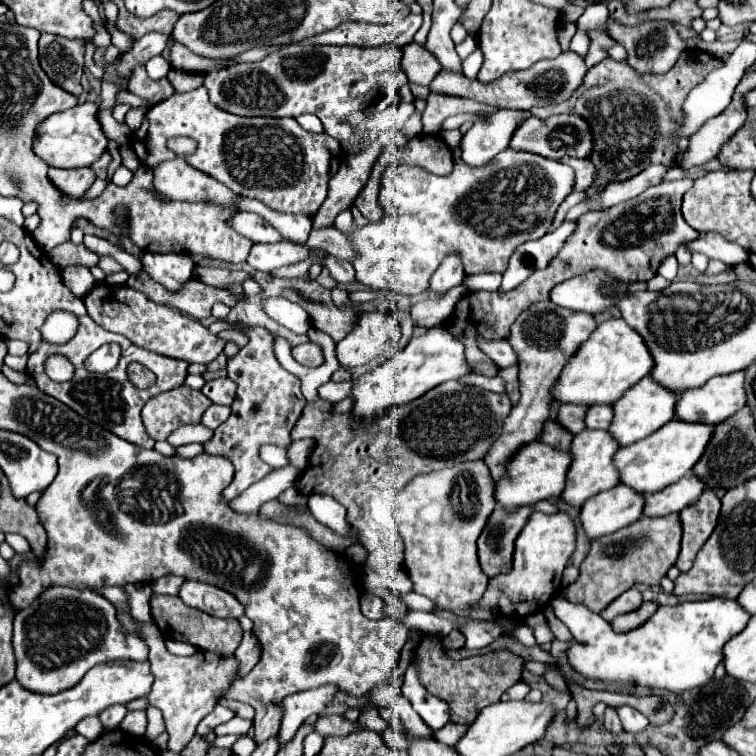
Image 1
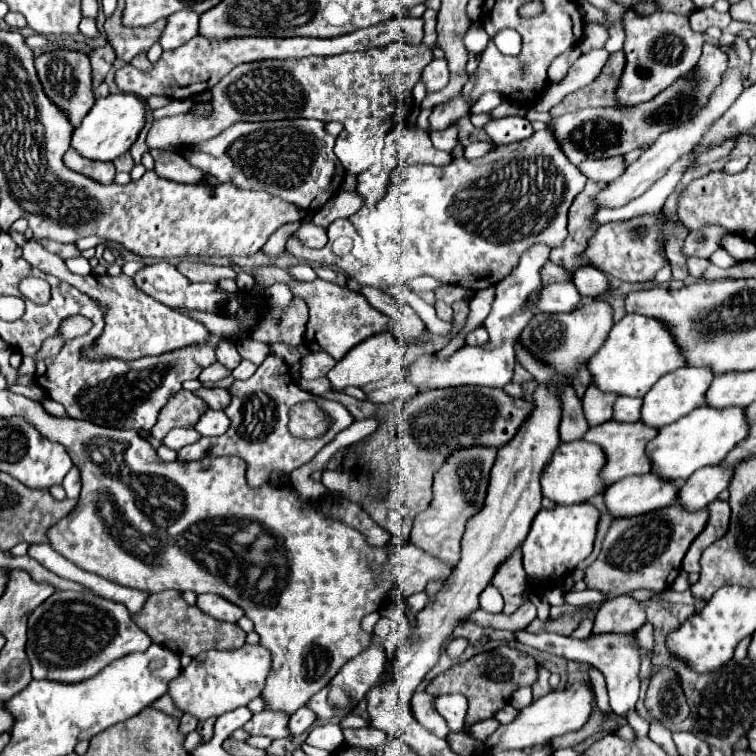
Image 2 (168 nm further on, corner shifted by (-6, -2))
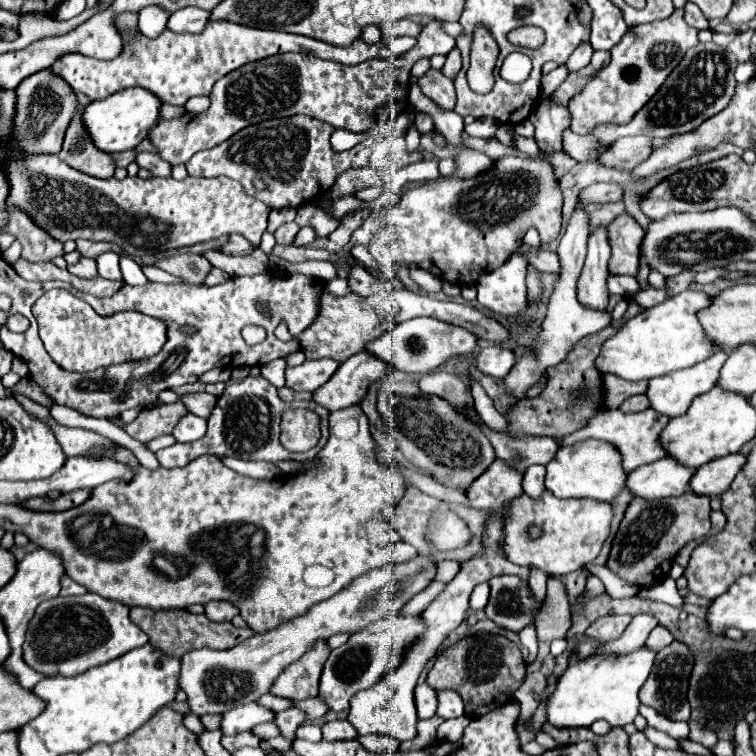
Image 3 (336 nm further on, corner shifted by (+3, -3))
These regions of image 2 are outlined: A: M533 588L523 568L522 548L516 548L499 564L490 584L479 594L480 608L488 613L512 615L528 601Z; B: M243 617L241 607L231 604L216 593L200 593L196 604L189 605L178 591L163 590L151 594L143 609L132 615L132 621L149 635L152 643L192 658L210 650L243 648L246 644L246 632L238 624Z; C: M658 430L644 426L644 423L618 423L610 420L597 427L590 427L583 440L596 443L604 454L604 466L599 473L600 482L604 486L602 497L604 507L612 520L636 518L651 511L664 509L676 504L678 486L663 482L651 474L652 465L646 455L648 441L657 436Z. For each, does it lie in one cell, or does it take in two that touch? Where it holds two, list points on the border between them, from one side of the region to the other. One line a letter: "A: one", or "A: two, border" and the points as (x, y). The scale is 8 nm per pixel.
A: two, border (490, 584), (502, 597), (502, 611)
B: two, border (196, 604), (200, 610), (218, 620), (234, 621), (237, 623)
C: two, border (650, 472), (630, 474), (604, 488)

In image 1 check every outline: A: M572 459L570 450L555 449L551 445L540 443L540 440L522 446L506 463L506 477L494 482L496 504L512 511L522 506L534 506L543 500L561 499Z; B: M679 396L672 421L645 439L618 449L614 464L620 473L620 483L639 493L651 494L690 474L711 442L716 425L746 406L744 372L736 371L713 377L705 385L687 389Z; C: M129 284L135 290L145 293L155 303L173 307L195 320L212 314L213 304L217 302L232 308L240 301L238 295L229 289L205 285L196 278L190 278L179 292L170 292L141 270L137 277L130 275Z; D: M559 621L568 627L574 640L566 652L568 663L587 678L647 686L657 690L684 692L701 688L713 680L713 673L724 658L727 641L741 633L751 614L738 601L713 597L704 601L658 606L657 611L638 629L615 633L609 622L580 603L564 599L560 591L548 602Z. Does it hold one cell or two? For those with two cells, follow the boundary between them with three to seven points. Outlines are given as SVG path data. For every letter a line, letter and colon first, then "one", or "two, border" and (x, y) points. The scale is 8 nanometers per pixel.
A: one
B: two, border (674, 418), (712, 423), (715, 426)
C: one
D: one

